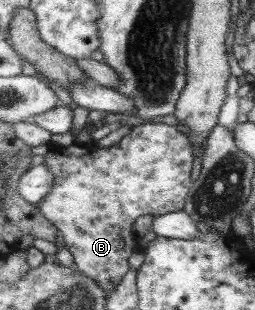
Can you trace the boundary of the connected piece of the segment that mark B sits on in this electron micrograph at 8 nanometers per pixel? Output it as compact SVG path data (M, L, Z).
M143 123L109 148L100 149L93 144L83 146L69 142L57 148L52 147L44 158L46 168L54 174L54 189L37 206L45 214L45 218L59 228L66 247L75 259L76 268L108 292L116 290L122 278L131 270L130 258L139 245L134 231L137 219L146 215L162 216L182 211L193 186L192 144L186 134L168 124Z

